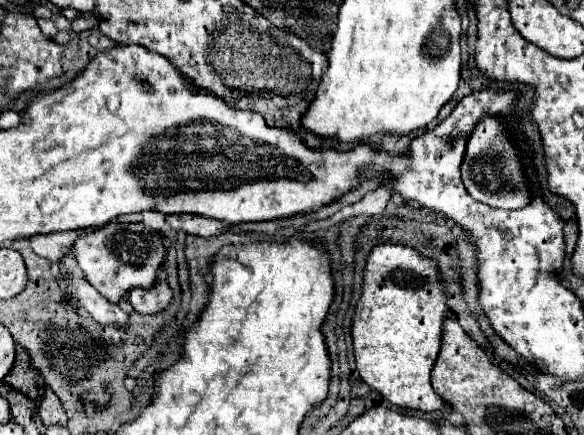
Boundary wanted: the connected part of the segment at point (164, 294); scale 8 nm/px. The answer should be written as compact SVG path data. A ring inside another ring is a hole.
M157 280L151 288L133 288L129 302L139 314L157 314L171 302L171 288L165 280Z

